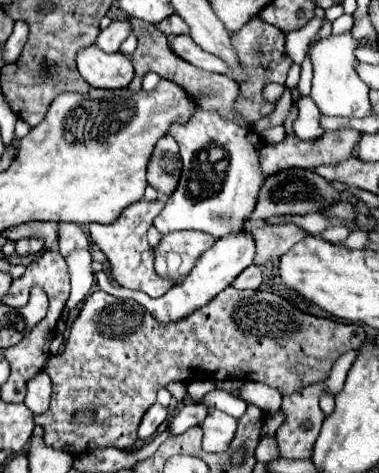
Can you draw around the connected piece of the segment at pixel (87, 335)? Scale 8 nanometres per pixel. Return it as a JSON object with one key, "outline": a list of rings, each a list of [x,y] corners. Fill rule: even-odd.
{"outline":[[[226,287],[216,299],[212,299],[212,303],[208,303],[208,307],[194,311],[180,323],[170,323],[168,327],[160,327],[134,299],[116,299],[104,291],[96,291],[84,301],[80,315],[74,319],[66,349],[60,355],[50,357],[44,365],[44,371],[52,379],[52,401],[48,411],[36,415],[34,421],[44,429],[44,441],[50,447],[68,451],[74,457],[90,453],[98,447],[130,451],[138,439],[136,429],[144,411],[156,401],[156,391],[170,381],[190,383],[196,379],[198,369],[198,381],[224,381],[228,377],[258,381],[274,387],[286,397],[302,387],[324,381],[330,375],[334,361],[350,349],[360,349],[362,341],[362,325],[346,325],[332,319],[312,317],[270,291],[238,291],[234,287]],[[84,409],[94,411],[92,425],[98,425],[98,429],[84,429],[84,425],[74,421],[74,415]]]}

